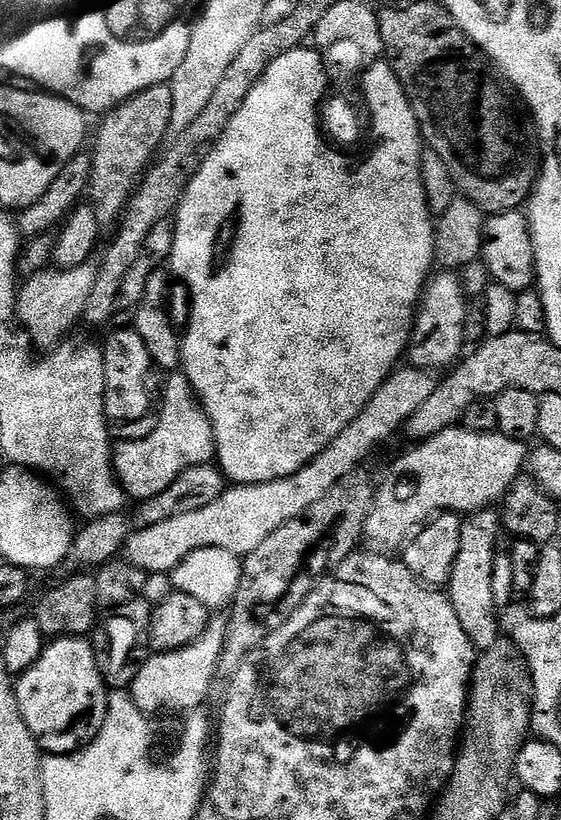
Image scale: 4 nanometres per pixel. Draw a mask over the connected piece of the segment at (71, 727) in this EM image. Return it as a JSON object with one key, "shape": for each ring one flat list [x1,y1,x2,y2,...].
{"shape":[[68,634,65,640,58,639,53,639,53,644,51,641,44,648,37,661,19,673,17,680,20,681,17,682,16,688,14,687,15,707,20,708,26,726,38,739,45,753,74,752,89,741,94,735,94,721,106,704,106,689,104,690,104,684,100,681,102,673,98,667,98,655,96,656,95,650,87,644,88,640,75,634]]}

